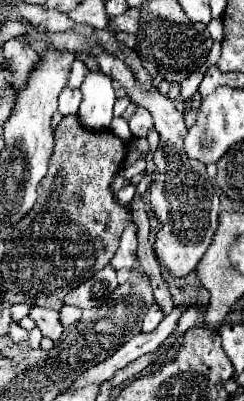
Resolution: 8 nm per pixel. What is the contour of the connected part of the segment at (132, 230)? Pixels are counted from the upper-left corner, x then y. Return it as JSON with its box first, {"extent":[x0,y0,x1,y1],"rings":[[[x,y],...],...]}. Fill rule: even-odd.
{"extent":[111,213,137,269],"rings":[[[129,213],[129,225],[125,227],[123,235],[121,235],[121,245],[115,253],[115,257],[111,259],[113,269],[133,269],[137,263],[137,225],[133,221],[133,213]]]}

